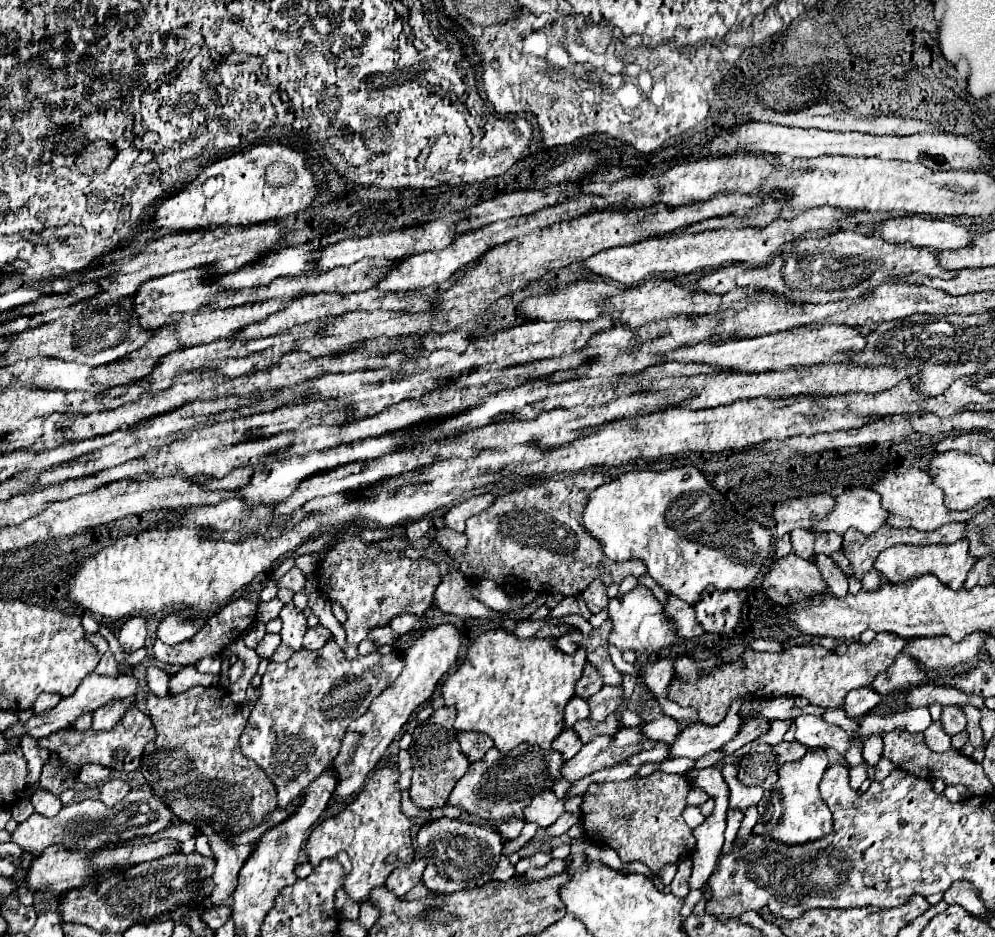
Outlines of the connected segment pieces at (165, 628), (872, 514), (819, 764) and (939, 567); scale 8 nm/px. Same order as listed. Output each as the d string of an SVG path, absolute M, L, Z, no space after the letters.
M168 616L160 622L158 630L156 630L156 640L162 640L164 644L180 644L188 638L192 638L202 626L206 624L206 620L182 620L180 616Z
M854 488L836 498L836 508L822 518L814 532L838 532L844 534L848 528L856 528L864 536L882 528L890 516L882 508L878 492L870 488Z
M810 748L798 762L782 764L778 768L778 782L764 792L758 802L758 822L754 834L770 836L780 844L808 844L826 838L832 830L832 812L820 796L820 780L828 768L828 758L824 748Z
M958 540L954 544L930 544L930 546L892 546L884 550L878 560L876 560L876 570L888 578L892 584L902 584L910 582L914 576L924 576L924 574L934 574L944 586L952 590L960 590L964 586L968 570L976 564L974 556L968 552L968 540Z

